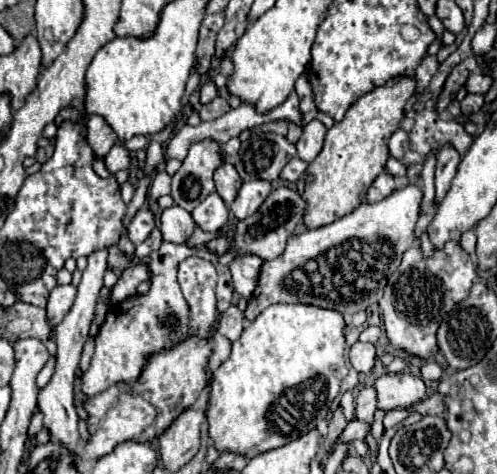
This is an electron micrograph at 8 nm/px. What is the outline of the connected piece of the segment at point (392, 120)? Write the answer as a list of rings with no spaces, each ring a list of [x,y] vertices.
[[[398,76],[398,78],[390,80],[386,86],[380,86],[378,90],[358,98],[358,102],[354,102],[350,106],[350,110],[346,112],[344,120],[340,120],[338,124],[334,124],[326,132],[322,152],[316,156],[314,162],[308,164],[304,176],[296,182],[296,192],[306,202],[306,212],[304,212],[304,226],[306,228],[326,226],[326,224],[350,214],[364,200],[364,196],[366,196],[370,184],[374,182],[374,178],[380,172],[384,172],[384,166],[386,166],[386,160],[388,160],[388,140],[390,140],[392,132],[398,128],[400,120],[404,118],[404,104],[412,94],[414,94],[414,78]]]

